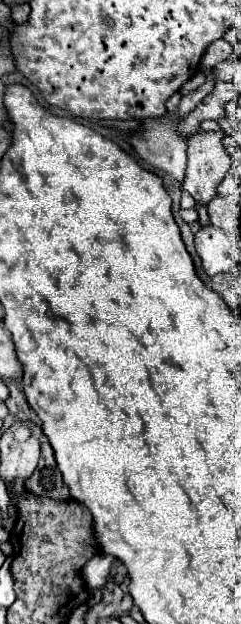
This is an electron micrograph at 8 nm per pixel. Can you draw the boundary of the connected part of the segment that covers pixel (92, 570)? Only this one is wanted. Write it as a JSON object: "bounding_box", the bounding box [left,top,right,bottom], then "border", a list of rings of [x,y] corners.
{"bounding_box":[82,553,114,589],"border":[[[102,553],[102,555],[98,555],[98,557],[92,557],[92,559],[84,565],[84,569],[82,569],[82,577],[86,579],[86,583],[88,583],[90,587],[102,589],[104,583],[106,583],[106,579],[108,579],[108,571],[110,571],[110,567],[112,567],[112,561],[114,561],[114,557],[106,555],[106,553]]]}

